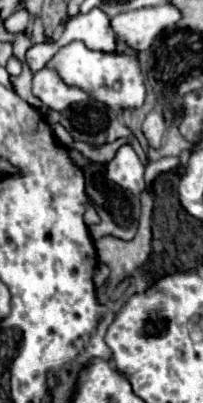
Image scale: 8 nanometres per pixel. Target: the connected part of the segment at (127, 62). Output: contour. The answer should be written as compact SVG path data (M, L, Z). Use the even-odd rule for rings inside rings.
M74 41L56 53L50 59L48 67L56 69L68 85L82 87L86 93L90 93L92 99L102 101L106 105L118 105L120 109L124 109L124 107L140 107L144 103L144 81L136 57L92 51L84 43ZM114 83L120 83L120 91L112 89Z

